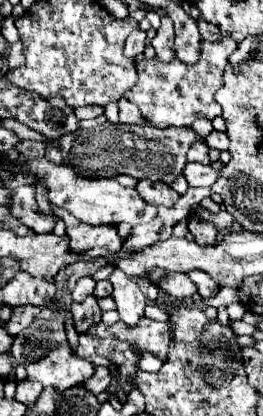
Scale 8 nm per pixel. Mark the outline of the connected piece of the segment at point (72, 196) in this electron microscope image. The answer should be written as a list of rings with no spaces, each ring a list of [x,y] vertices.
[[[34,159],[34,161],[26,161],[22,171],[26,173],[34,173],[36,175],[36,183],[38,181],[46,181],[48,185],[48,199],[50,203],[70,211],[74,217],[78,217],[84,223],[90,225],[110,225],[110,223],[128,223],[128,225],[140,225],[146,221],[152,221],[156,217],[156,207],[148,205],[144,199],[140,199],[140,195],[134,189],[122,187],[116,179],[84,179],[74,175],[74,171],[66,165],[52,165],[46,159]]]

